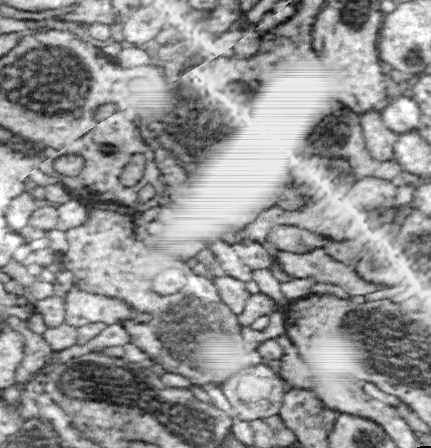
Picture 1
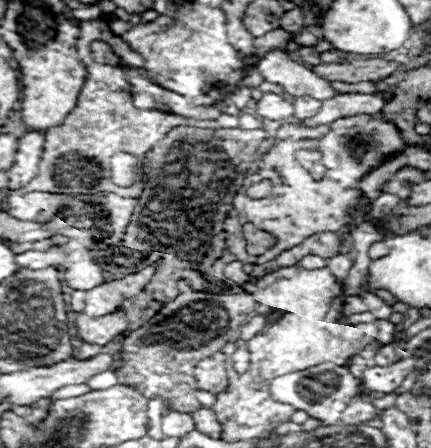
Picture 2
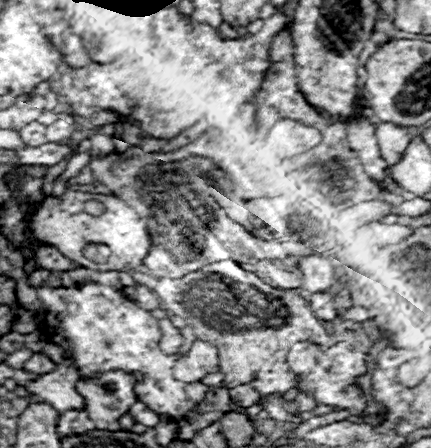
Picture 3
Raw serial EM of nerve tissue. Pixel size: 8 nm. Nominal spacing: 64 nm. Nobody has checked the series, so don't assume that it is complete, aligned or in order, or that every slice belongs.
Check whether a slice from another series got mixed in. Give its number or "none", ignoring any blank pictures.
none

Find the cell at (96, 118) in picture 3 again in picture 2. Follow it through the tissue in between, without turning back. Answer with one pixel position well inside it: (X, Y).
(252, 79)

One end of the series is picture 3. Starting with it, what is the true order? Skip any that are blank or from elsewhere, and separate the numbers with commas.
3, 2, 1

